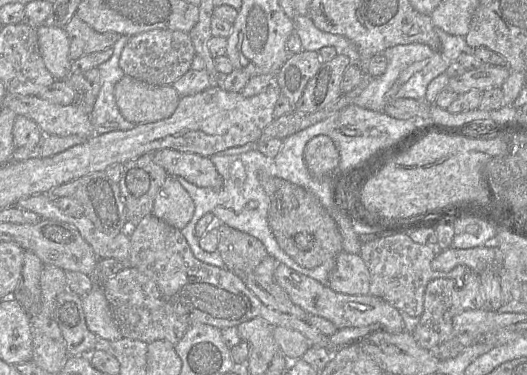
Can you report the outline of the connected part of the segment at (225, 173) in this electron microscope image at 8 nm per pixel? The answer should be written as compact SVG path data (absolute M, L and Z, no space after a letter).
M253 149L238 155L215 154L210 157L210 160L223 179L223 186L220 189L198 187L188 182L183 177L176 177L177 181L190 195L195 205L192 219L182 230L180 230L194 257L203 263L225 268L219 252L217 250L212 253L204 251L199 245L199 239L194 234L198 221L205 214L212 213L216 217L217 223L228 225L261 241L265 246L268 255L275 258L279 263L285 264L287 267L300 274L307 274L308 269L300 266L286 254L275 239L268 224L269 198L259 181L259 175L269 175L290 183L293 182L279 176L279 171L284 169L283 161L285 158L283 158L283 155L278 158L269 158L260 153L257 149Z

